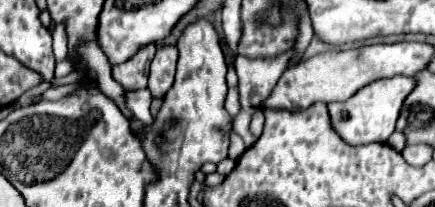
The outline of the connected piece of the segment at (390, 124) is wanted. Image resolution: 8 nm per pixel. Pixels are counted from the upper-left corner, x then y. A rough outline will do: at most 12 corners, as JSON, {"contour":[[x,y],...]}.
{"contour":[[388,77],[328,103],[348,145],[384,143],[416,77]]}

